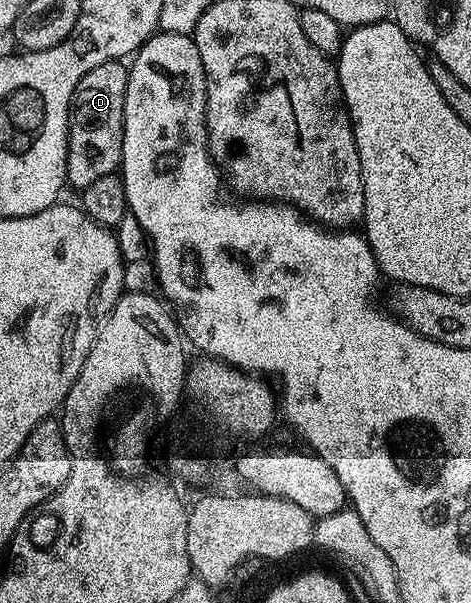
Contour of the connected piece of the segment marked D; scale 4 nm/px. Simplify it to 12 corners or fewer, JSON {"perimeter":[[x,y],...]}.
{"perimeter":[[124,61],[91,68],[69,105],[65,181],[117,174]]}

